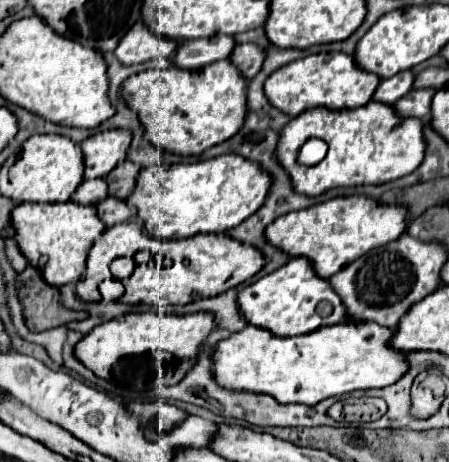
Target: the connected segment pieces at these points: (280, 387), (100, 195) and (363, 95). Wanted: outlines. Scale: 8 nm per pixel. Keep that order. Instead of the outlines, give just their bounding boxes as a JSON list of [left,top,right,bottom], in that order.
[[213,321,409,405],[71,179,109,205],[265,53,381,117]]

